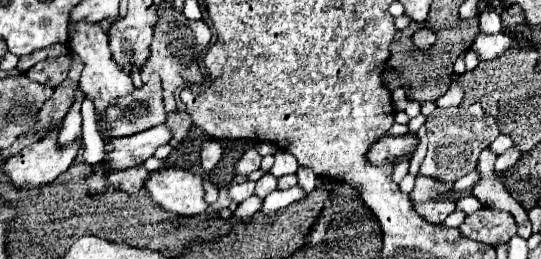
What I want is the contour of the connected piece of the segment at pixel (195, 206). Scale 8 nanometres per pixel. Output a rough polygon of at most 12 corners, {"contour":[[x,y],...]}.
{"contour":[[182,168],[148,172],[144,188],[160,208],[204,212],[202,178]]}

